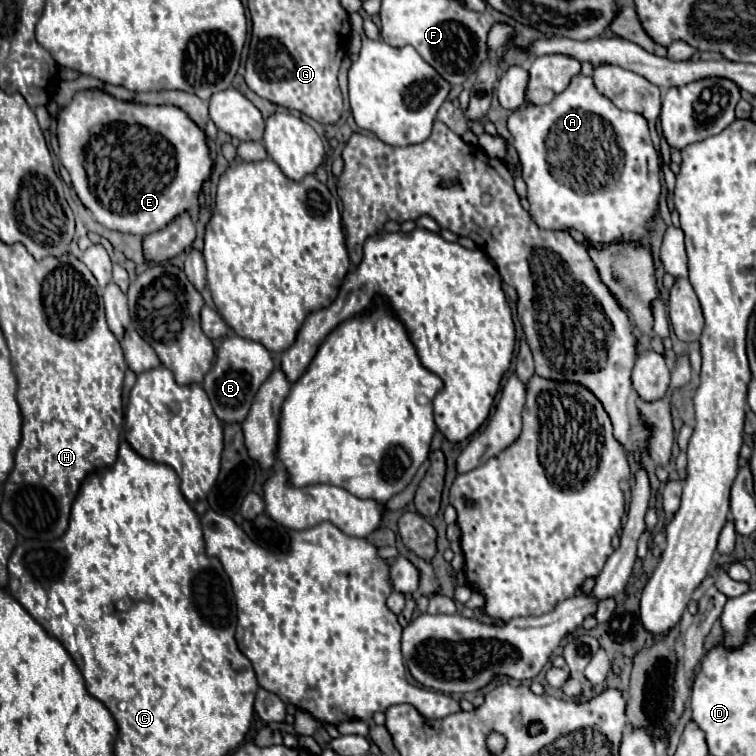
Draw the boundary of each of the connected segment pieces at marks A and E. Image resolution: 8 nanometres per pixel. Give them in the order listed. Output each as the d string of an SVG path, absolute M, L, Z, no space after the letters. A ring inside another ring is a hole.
M572 77L568 89L546 105L522 105L508 117L508 131L520 157L522 177L528 187L530 215L542 229L576 229L590 241L614 245L622 241L644 241L660 201L660 165L650 139L648 121L634 111L618 109L598 93L592 77Z
M100 89L78 91L72 101L60 109L56 117L56 137L58 137L58 157L60 163L72 177L72 187L82 201L82 205L94 215L98 223L108 229L130 233L130 235L150 235L164 229L178 213L196 211L196 197L202 183L210 177L212 159L204 139L204 133L190 121L190 117L172 105L140 105L134 101L120 101ZM114 121L126 125L126 131L112 131ZM100 135L100 151L90 151L90 137Z

